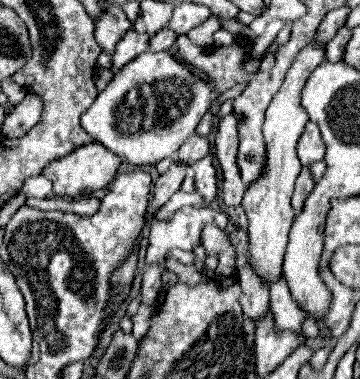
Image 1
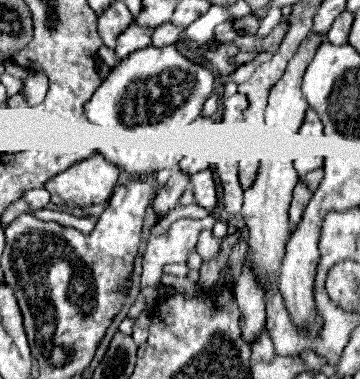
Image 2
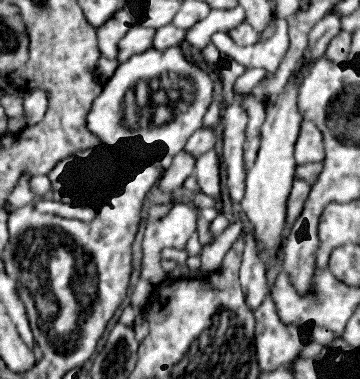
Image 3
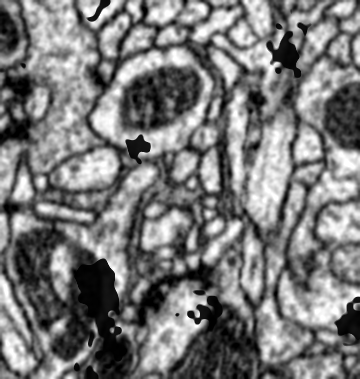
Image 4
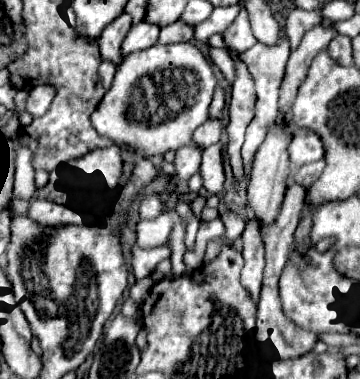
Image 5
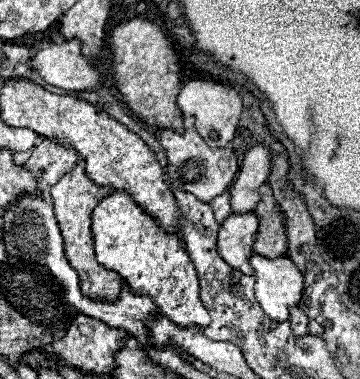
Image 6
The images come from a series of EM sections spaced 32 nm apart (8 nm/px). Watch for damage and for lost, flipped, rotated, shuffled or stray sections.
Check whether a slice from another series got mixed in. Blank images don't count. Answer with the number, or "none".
6

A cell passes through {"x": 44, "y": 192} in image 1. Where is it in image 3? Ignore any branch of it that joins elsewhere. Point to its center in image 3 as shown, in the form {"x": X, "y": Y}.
{"x": 41, "y": 185}

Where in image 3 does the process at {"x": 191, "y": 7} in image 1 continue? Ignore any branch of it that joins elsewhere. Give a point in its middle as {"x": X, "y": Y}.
{"x": 192, "y": 11}

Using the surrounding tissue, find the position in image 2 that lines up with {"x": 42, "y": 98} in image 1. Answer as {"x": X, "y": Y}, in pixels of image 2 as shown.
{"x": 45, "y": 79}

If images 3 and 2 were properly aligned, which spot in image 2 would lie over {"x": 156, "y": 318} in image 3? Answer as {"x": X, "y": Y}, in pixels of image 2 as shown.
{"x": 155, "y": 327}

